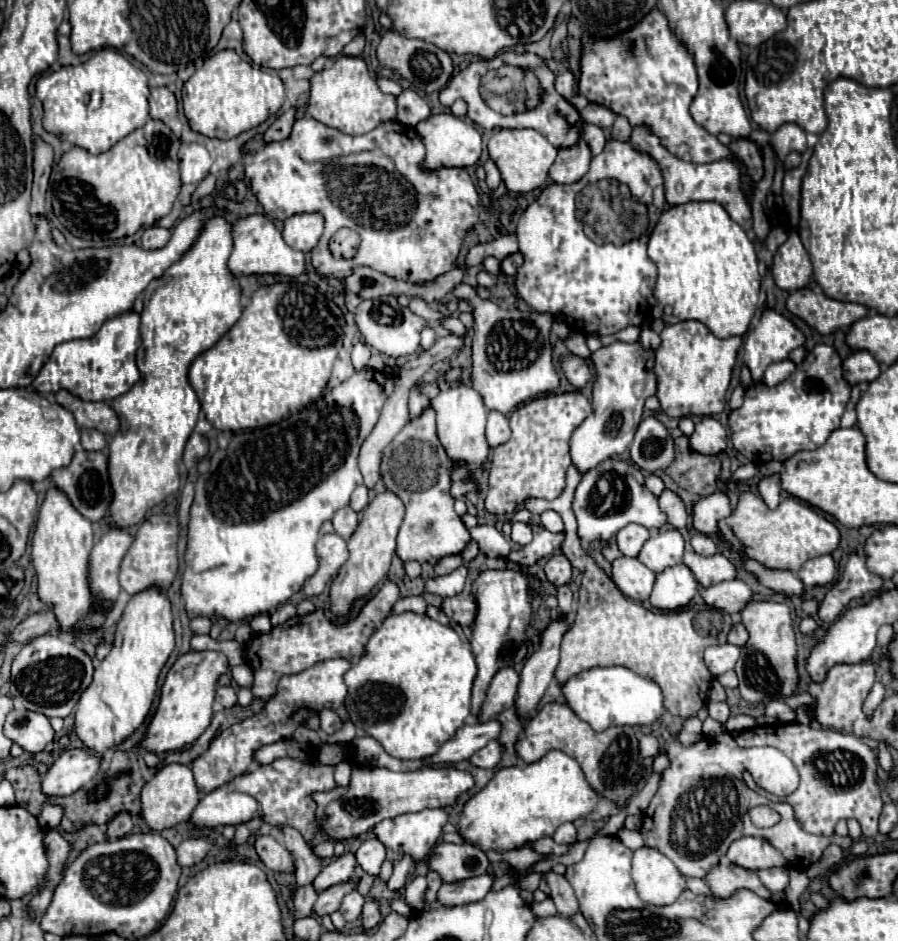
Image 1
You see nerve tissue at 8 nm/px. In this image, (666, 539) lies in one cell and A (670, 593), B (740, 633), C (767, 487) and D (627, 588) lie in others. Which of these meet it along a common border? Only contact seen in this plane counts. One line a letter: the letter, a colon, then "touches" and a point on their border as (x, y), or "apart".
A: touches (669, 566)
B: apart
C: apart
D: touches (645, 565)

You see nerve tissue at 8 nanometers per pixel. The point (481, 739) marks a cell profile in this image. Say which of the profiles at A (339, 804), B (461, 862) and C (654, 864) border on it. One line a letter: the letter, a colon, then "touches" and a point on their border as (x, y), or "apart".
A: touches (440, 763)
B: apart
C: apart

